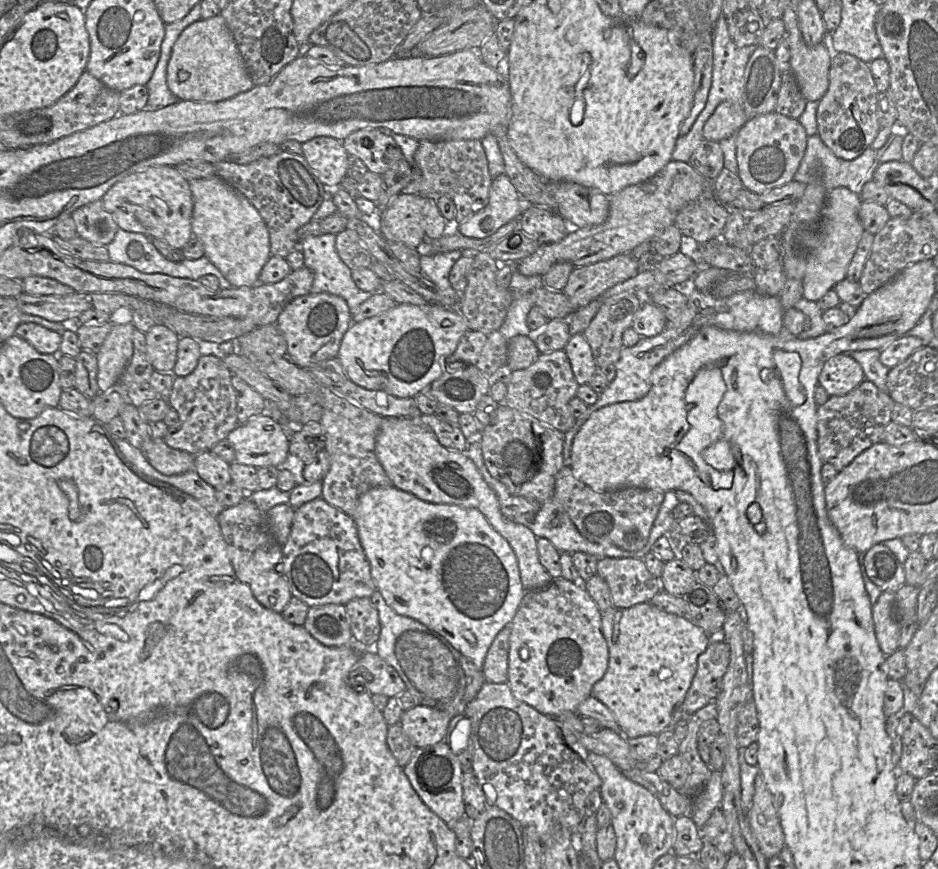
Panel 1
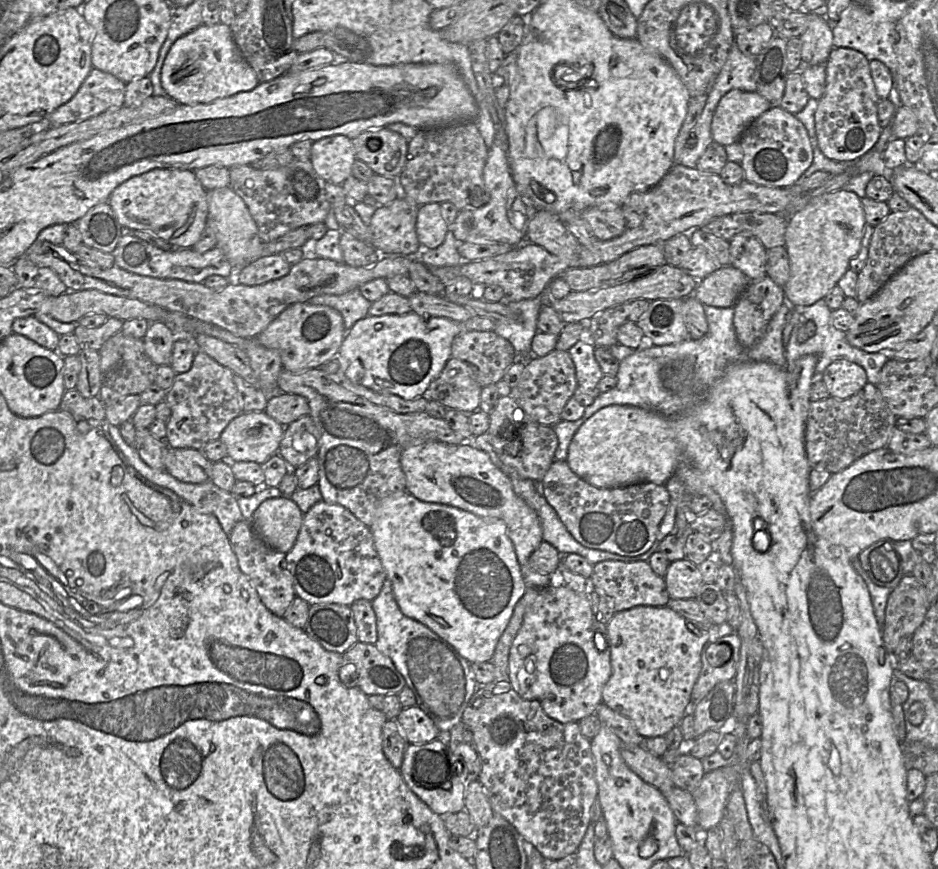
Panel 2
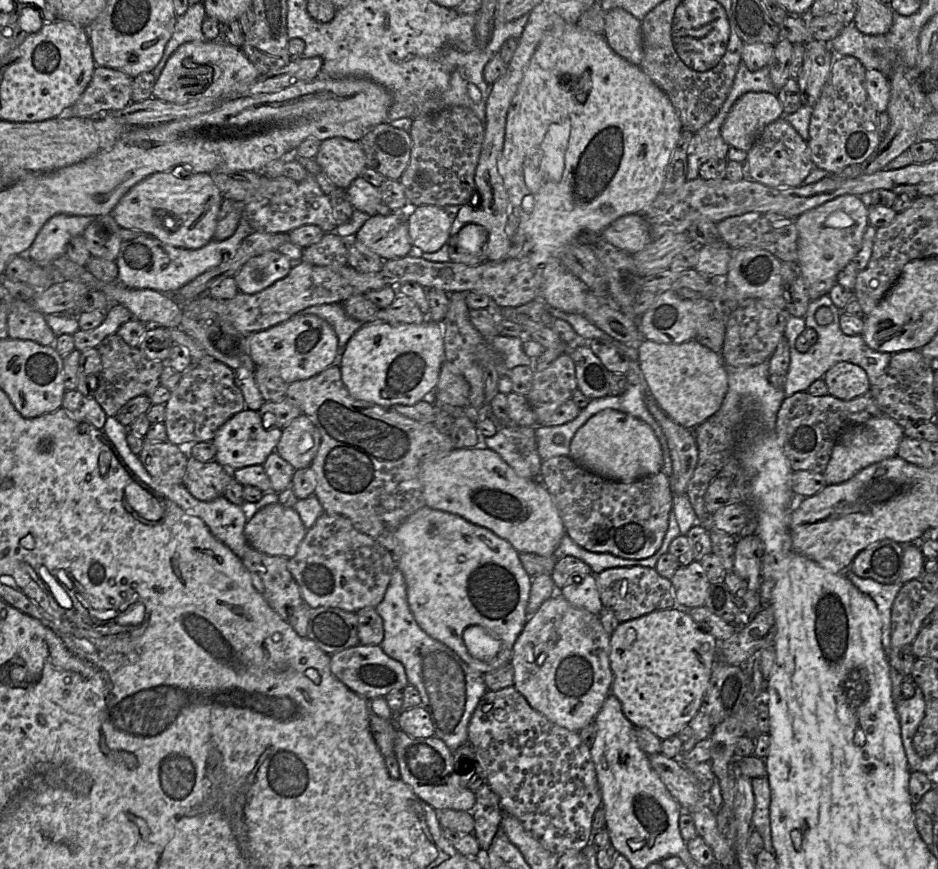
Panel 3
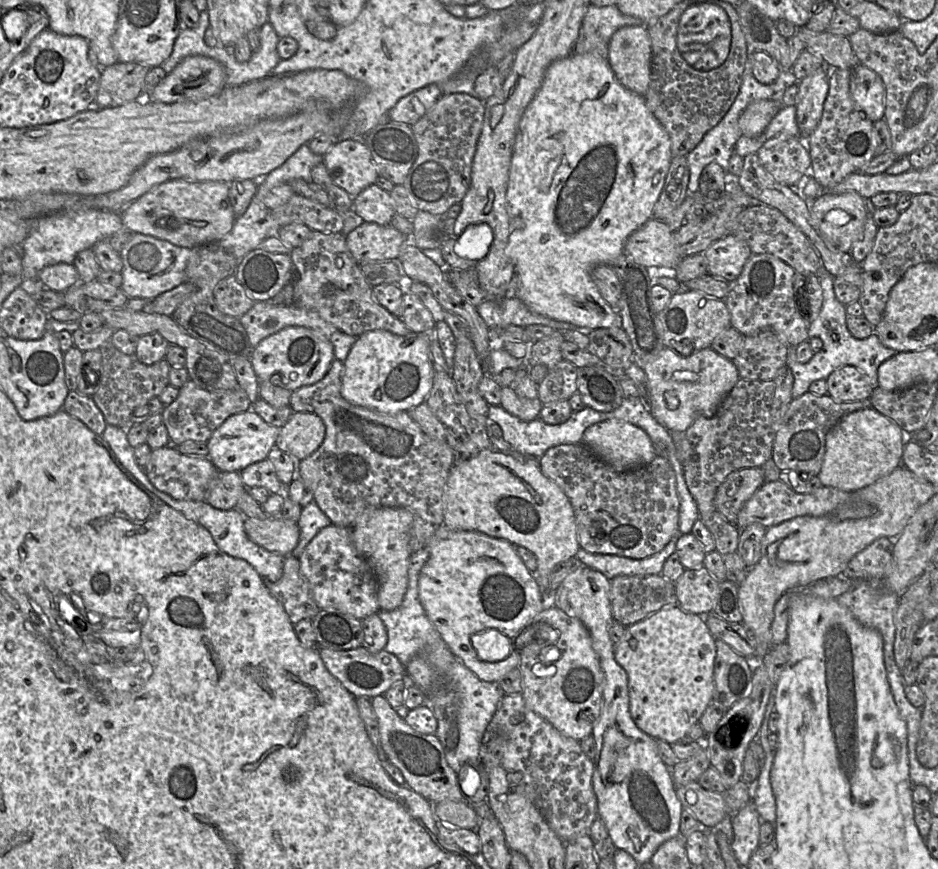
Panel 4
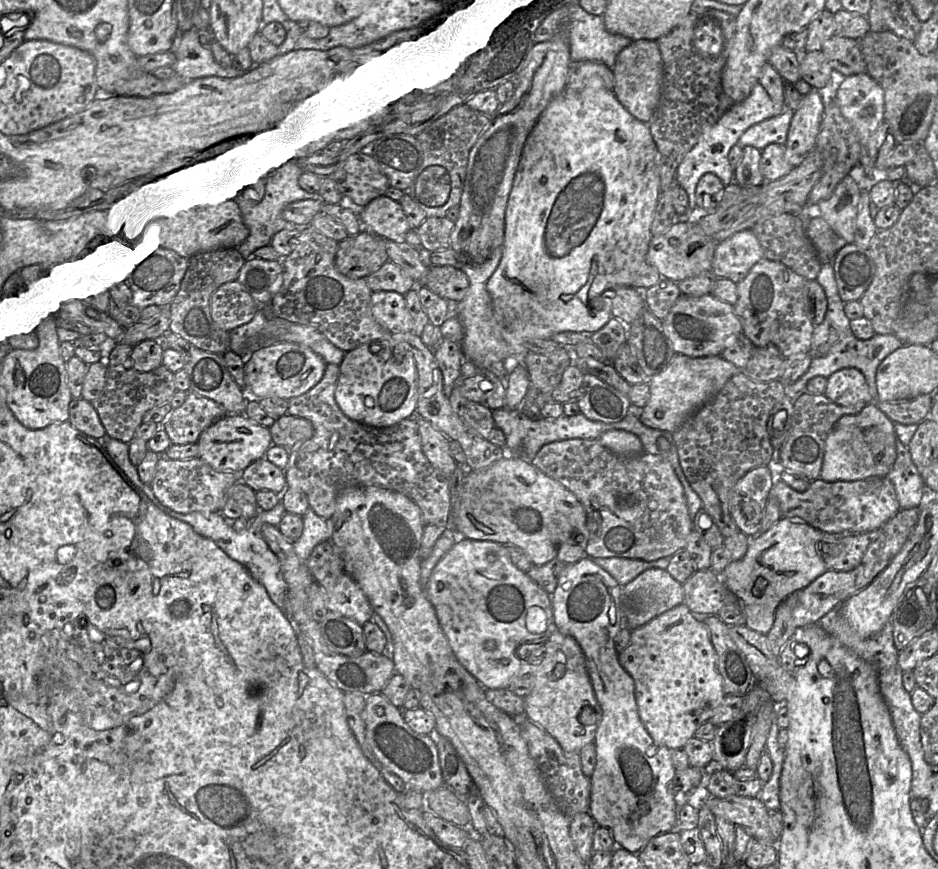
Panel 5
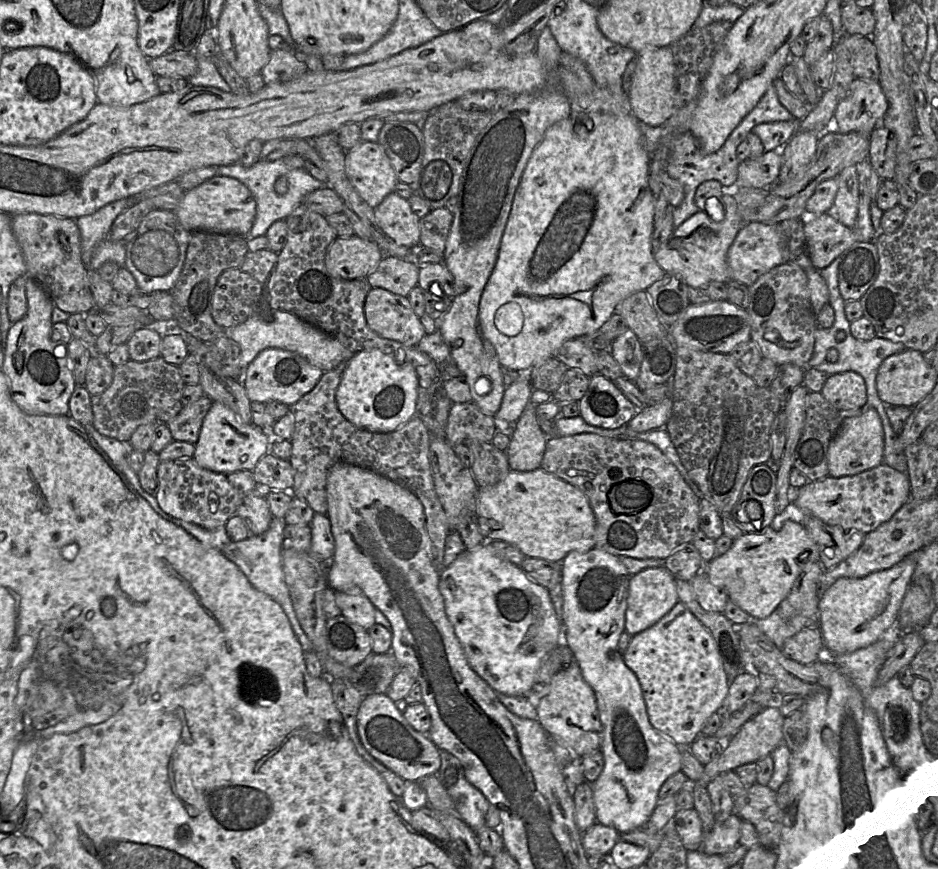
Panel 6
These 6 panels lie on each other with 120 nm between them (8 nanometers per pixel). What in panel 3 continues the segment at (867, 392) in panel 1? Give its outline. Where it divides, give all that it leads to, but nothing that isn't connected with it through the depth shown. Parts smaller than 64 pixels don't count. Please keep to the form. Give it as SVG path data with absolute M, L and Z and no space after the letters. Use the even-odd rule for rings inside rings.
M808 391L797 392L781 403L775 433L793 472L806 470L823 473L842 432L850 425L862 424L881 414L883 413L870 391L849 401L840 400L830 394L814 396Z

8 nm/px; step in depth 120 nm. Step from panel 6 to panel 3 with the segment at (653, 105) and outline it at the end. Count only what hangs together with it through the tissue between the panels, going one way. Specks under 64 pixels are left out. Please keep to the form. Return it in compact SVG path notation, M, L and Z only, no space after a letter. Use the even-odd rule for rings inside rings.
M618 7L605 12L604 20L608 45L631 64L640 66L643 59L641 21Z

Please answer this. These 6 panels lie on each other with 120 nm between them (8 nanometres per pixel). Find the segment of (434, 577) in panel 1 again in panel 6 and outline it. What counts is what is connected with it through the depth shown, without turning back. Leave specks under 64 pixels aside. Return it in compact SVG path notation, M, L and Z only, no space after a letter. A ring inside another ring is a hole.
M489 542L461 553L440 575L439 590L444 598L445 611L456 636L458 637L470 667L483 679L497 694L509 696L530 696L536 675L545 658L559 645L566 645L565 632L560 627L549 591L547 588L533 581L521 567L509 562L496 553Z

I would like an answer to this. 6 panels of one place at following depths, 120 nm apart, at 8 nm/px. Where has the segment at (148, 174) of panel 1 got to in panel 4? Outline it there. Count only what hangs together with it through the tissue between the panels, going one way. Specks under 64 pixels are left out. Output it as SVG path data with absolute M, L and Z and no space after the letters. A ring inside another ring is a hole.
M185 178L161 183L122 212L115 213L121 214L125 229L131 233L153 236L187 248L219 242L232 230L236 220L229 199L228 183Z

